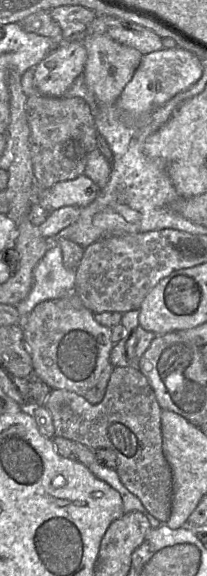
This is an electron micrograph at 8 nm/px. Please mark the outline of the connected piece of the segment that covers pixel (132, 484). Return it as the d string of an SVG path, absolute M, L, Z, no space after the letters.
M114 367L106 393L98 404L91 404L82 396L67 390L54 389L45 402L55 428L55 437L63 437L81 443L92 449L109 449L117 456L116 472L125 487L137 496L146 510L165 524L172 509L173 475L171 467L163 452L160 407L155 392L148 379L133 367Z

